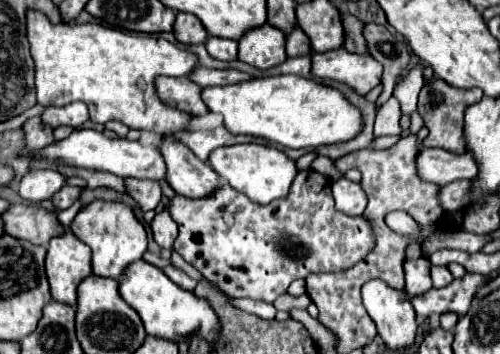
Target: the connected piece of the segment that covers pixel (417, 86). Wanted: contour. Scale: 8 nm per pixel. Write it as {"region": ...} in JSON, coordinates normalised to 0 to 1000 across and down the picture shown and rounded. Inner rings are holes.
{"region":[[[836,186],[804,226],[804,237],[788,249],[788,271],[796,277],[808,322],[820,322],[832,311],[832,288],[844,243],[848,243],[848,220],[844,220],[844,192]]]}

